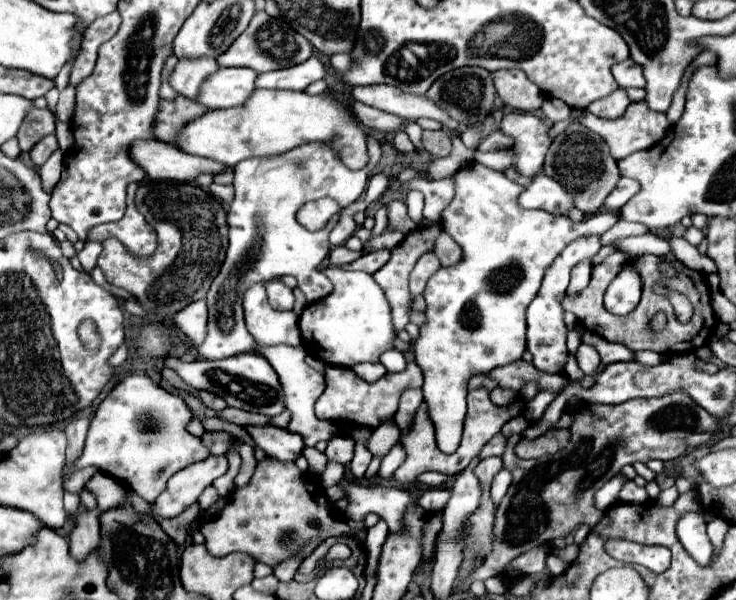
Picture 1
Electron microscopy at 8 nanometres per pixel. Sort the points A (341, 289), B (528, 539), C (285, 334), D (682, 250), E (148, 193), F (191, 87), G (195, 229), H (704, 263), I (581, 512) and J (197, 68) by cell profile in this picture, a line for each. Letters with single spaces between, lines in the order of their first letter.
A
B I
C
D H
E G
F J

